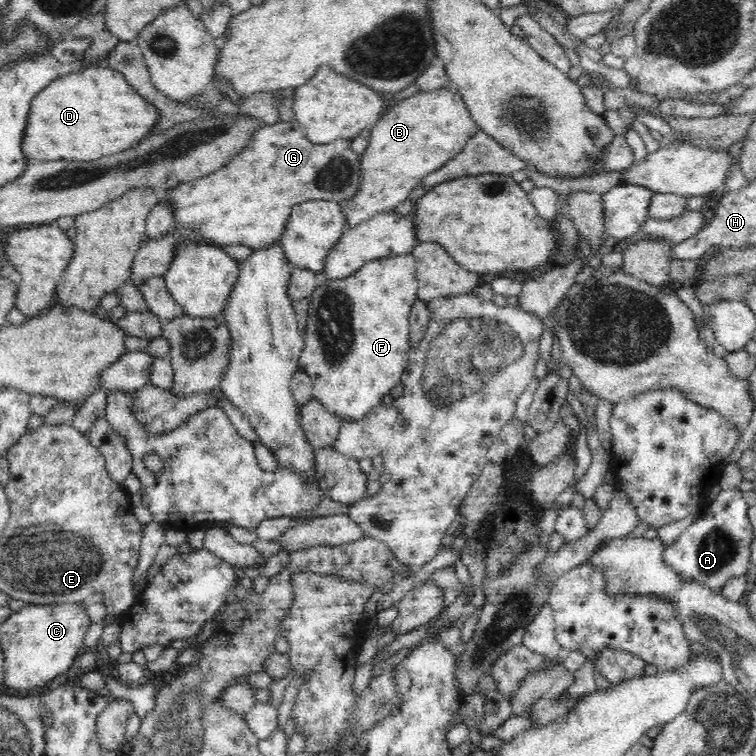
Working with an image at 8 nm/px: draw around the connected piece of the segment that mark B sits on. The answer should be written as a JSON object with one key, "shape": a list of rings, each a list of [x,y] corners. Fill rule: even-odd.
{"shape":[[[454,88],[419,90],[386,110],[372,128],[369,145],[360,156],[362,181],[354,198],[338,202],[346,215],[347,228],[370,220],[375,214],[393,210],[404,202],[430,172],[452,160],[478,132],[462,95]]]}

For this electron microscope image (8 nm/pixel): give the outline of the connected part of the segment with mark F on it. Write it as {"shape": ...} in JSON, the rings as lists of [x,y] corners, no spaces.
{"shape":[[[411,254],[394,256],[388,258],[376,258],[366,262],[360,270],[346,278],[336,279],[332,286],[320,286],[316,292],[310,296],[308,308],[307,325],[303,331],[304,348],[299,358],[299,368],[310,376],[313,383],[313,396],[318,400],[331,414],[338,418],[358,421],[365,418],[369,413],[376,411],[379,407],[384,406],[383,398],[390,395],[391,390],[401,384],[401,376],[404,374],[408,363],[408,354],[410,354],[410,313],[414,306],[415,300],[418,299],[418,283],[415,271],[415,258]]]}

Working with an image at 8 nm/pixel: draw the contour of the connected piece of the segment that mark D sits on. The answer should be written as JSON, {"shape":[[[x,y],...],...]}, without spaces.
{"shape":[[[82,68],[54,78],[32,98],[22,152],[30,162],[98,160],[144,140],[158,124],[158,118],[160,113],[156,107],[134,90],[118,70]]]}

